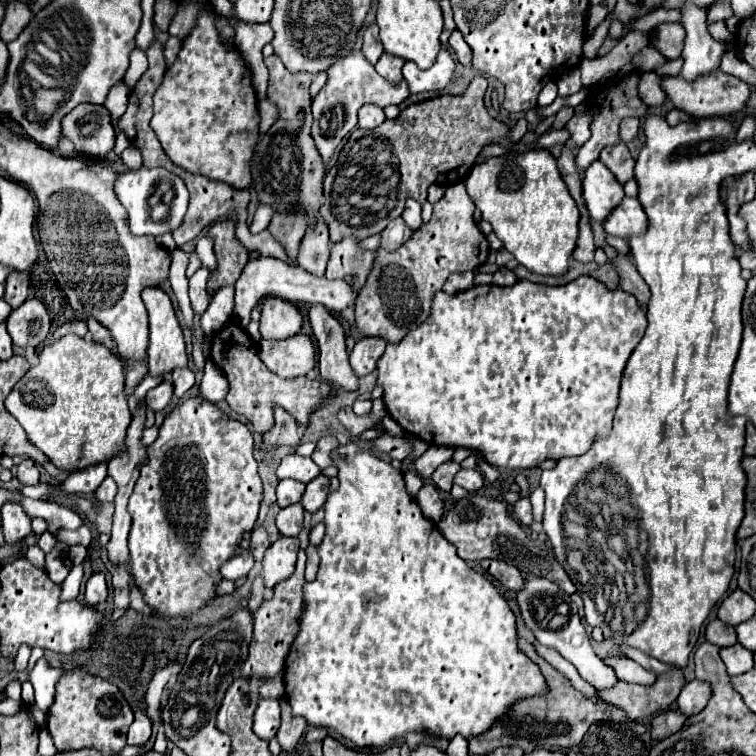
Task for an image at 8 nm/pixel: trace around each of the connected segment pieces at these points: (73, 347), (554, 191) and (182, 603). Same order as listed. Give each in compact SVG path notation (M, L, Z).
M66 334L56 342L48 344L40 352L40 362L30 368L12 388L6 398L6 410L20 422L26 430L30 442L38 446L52 464L62 470L74 472L90 464L112 458L126 438L126 428L130 424L130 410L124 396L124 364L106 346L84 340L76 334Z
M528 150L528 152L506 152L498 158L490 158L484 164L475 164L468 176L464 178L470 198L476 208L482 212L482 218L488 220L496 232L496 236L504 242L504 248L514 254L514 258L524 264L530 272L536 274L564 274L568 270L568 262L578 238L578 208L572 200L562 174L558 172L556 156L546 150Z
M188 398L166 416L158 438L146 452L148 462L142 466L128 502L132 516L128 536L130 574L156 618L186 618L186 614L194 614L218 598L216 586L224 580L220 566L236 554L244 532L256 524L264 484L254 458L254 438L244 422L226 416L218 406L202 398Z

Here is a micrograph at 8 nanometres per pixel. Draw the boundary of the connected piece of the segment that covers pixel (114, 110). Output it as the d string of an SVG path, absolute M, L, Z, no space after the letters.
M120 80L120 82L116 82L112 88L110 88L110 92L108 92L108 96L106 96L106 108L110 110L110 114L112 114L112 118L114 120L118 120L120 116L122 116L122 112L126 110L126 104L128 104L128 94L130 94L130 88L126 86L126 82L124 80Z

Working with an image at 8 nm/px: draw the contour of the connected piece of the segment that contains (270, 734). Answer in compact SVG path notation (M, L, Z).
M260 700L254 712L254 734L262 740L270 740L276 736L280 728L280 704L278 700Z

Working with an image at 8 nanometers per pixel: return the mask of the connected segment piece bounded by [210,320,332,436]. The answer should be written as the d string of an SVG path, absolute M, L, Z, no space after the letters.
M230 320L220 332L214 334L210 358L226 374L226 378L230 382L230 392L226 396L228 406L234 412L238 412L240 416L244 416L252 424L254 432L258 432L262 436L268 432L268 428L274 426L274 408L276 406L284 408L286 412L290 412L290 416L294 416L298 420L298 424L306 426L310 422L310 416L316 412L316 408L322 406L324 400L328 400L330 392L332 392L332 386L326 384L324 380L310 380L306 376L294 378L294 380L282 380L276 374L272 374L258 358L258 346L250 340L246 330L242 326L238 326L236 320Z

